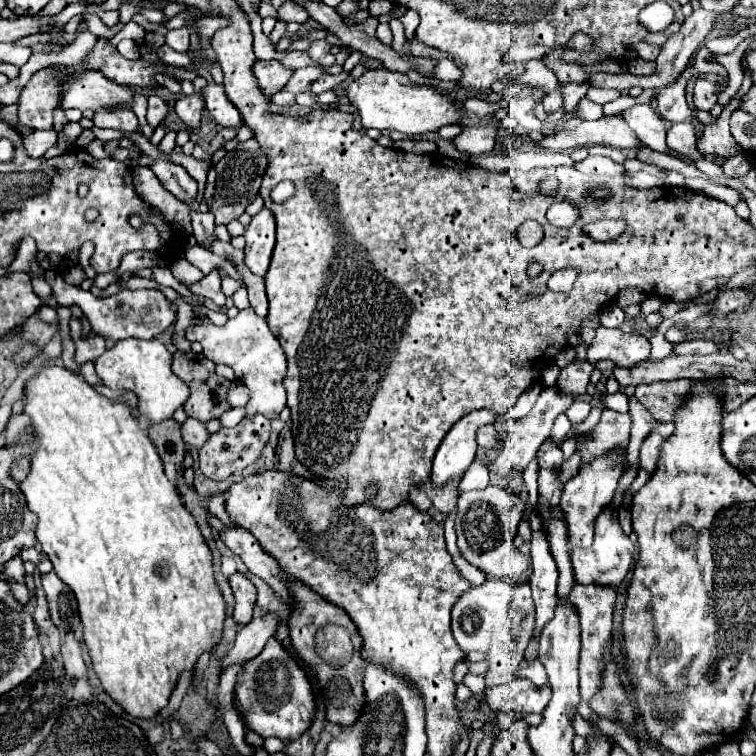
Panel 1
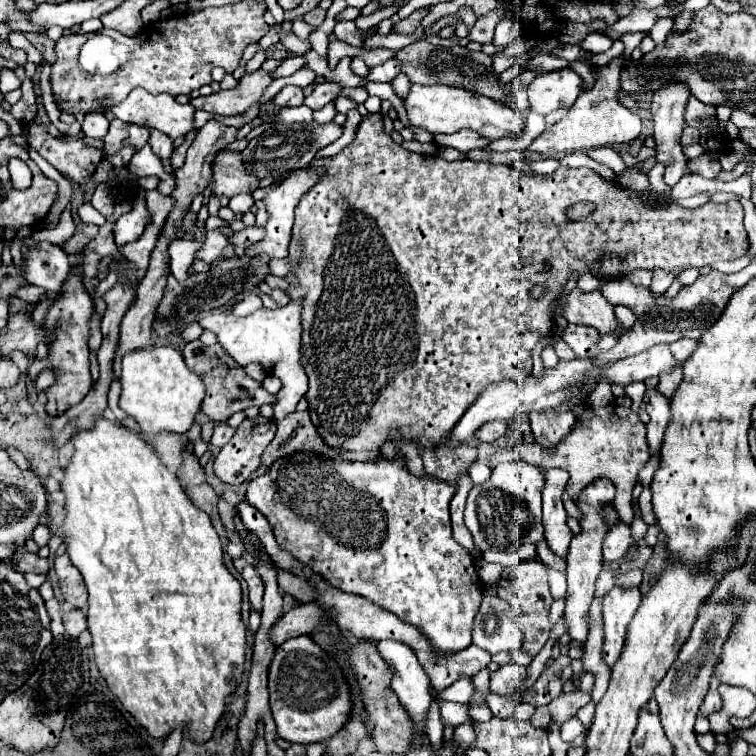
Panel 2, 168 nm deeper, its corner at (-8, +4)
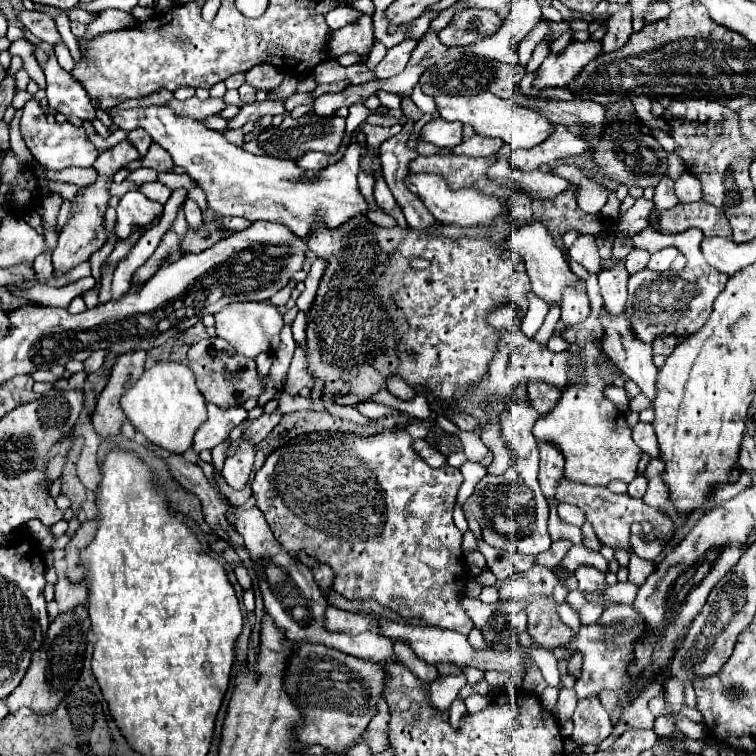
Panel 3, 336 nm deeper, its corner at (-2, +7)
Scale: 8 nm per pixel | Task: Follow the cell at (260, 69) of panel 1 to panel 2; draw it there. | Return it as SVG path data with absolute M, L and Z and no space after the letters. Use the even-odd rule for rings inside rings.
M261 69L253 73L245 73L241 77L241 83L235 89L229 91L217 91L211 95L201 95L197 99L191 99L191 105L195 109L203 109L209 113L219 113L219 115L239 115L245 113L249 107L257 105L259 99L263 97L265 89L273 81L273 73L265 73Z

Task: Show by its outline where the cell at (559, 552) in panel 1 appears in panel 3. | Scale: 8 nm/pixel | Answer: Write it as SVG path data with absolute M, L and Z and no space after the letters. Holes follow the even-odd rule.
M533 378L533 380L527 382L527 394L529 394L533 406L537 408L537 412L545 414L561 398L561 388L555 386L555 384L549 384L545 380L535 380Z

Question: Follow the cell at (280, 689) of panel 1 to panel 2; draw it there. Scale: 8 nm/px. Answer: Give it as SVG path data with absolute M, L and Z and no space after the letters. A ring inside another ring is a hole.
M307 635L287 639L277 647L269 665L269 705L277 723L277 735L289 743L317 743L335 735L351 711L349 687L343 673L319 645Z

